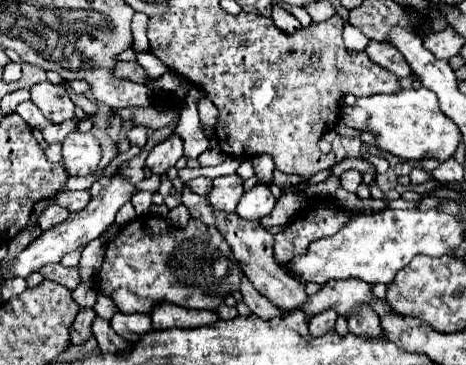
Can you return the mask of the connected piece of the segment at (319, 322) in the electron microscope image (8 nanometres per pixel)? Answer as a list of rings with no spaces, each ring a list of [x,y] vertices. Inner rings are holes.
[[[327,309],[319,315],[313,315],[309,319],[309,331],[313,337],[319,337],[319,335],[325,335],[329,331],[333,331],[333,325],[335,325],[335,319],[337,319],[337,313],[333,309]]]

